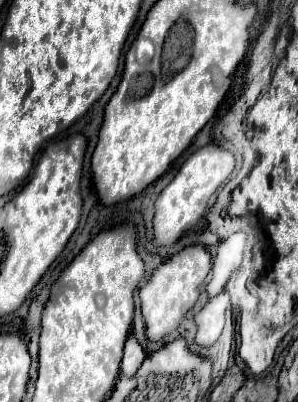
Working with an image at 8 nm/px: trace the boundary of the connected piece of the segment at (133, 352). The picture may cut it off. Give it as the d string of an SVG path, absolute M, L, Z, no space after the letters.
M134 335L128 337L126 347L124 347L124 357L122 357L122 365L120 365L120 373L126 377L136 375L136 371L140 369L142 361L146 359L146 351L142 349L142 345L136 341Z

